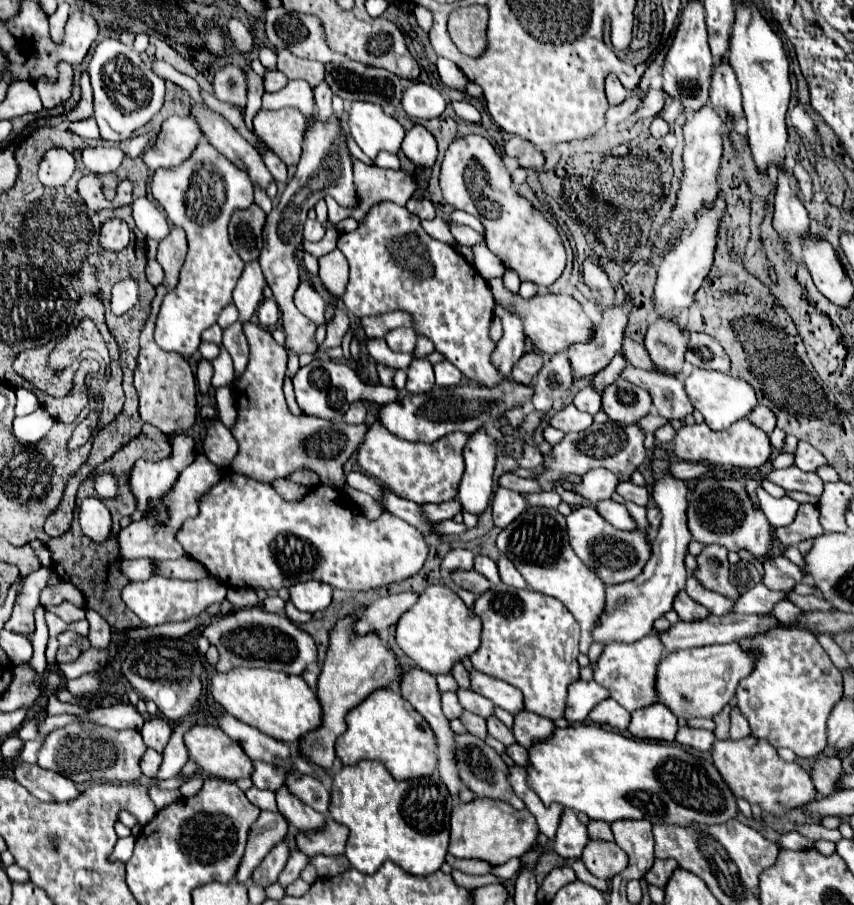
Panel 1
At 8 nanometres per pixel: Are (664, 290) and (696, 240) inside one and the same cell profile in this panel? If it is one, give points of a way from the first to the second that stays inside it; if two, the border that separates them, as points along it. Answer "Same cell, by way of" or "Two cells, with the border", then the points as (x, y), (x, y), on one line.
Same cell, by way of (685, 268)

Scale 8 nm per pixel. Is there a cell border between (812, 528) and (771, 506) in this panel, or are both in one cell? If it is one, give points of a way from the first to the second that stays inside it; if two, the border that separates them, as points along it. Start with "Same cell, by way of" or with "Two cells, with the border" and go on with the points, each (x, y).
Two cells, with the border (773, 529), (789, 526), (790, 524), (792, 524), (792, 522), (795, 520), (796, 514), (798, 513), (798, 508), (800, 507), (800, 504)

